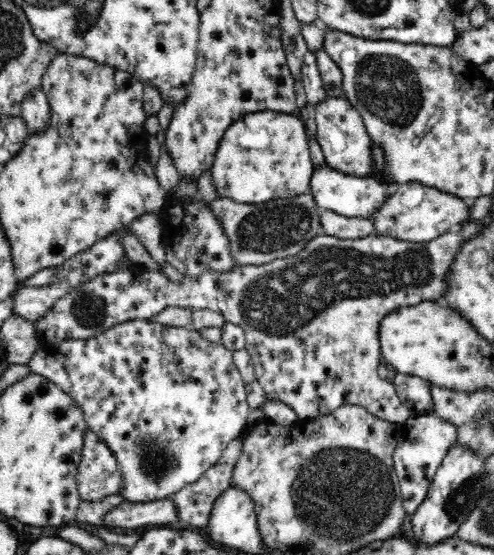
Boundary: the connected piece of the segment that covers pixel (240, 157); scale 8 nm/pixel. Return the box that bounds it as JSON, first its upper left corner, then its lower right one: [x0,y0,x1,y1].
[211,110,314,205]

